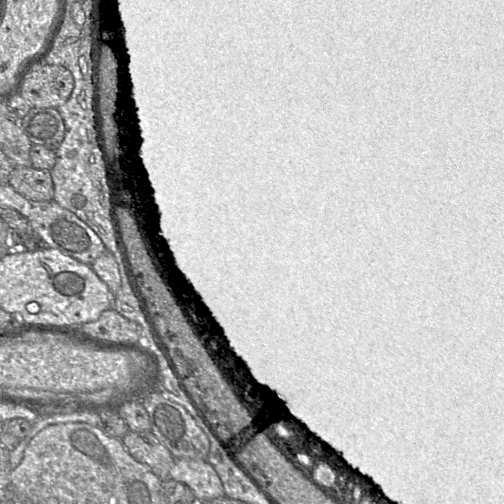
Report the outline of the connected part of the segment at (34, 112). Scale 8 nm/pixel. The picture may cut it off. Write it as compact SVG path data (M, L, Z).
M31 108L22 118L23 128L32 145L41 145L56 151L65 137L65 125L57 108Z

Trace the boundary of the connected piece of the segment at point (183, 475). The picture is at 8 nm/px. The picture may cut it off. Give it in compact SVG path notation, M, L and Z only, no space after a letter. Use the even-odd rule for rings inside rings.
M174 458L169 479L188 486L197 502L207 502L225 496L219 476L206 460Z

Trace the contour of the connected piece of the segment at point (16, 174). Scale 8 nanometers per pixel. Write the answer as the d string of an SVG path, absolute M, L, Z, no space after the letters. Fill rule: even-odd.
M32 166L15 167L10 173L8 184L28 200L53 200L53 182L48 170L35 169Z

